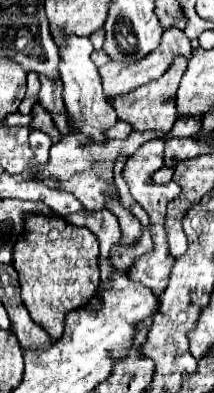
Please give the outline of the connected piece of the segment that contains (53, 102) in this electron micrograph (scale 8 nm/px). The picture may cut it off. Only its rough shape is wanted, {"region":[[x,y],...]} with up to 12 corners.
{"region":[[40,76],[38,102],[54,114],[58,130],[64,130],[64,118],[60,110],[62,100],[62,82]]}

